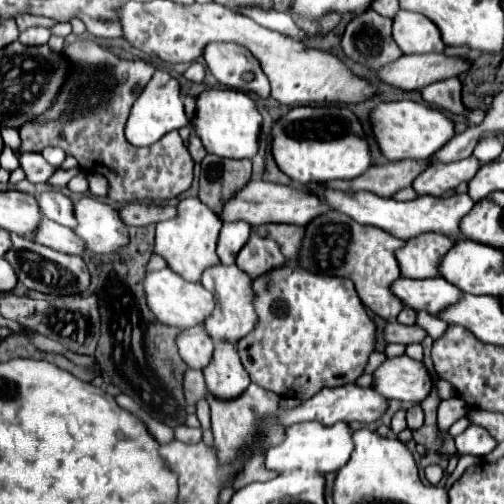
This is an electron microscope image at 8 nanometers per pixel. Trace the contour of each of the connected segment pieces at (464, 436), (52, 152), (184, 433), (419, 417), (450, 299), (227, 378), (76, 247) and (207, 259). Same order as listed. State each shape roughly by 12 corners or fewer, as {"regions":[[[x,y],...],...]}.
{"regions":[[[482,426],[456,436],[458,452],[484,458],[496,446]],[[44,148],[44,156],[52,166],[60,168],[66,152],[62,148]],[[176,428],[176,440],[198,444],[202,428]],[[420,404],[406,412],[408,428],[418,430],[424,424]],[[398,278],[392,294],[436,314],[462,290],[444,278]],[[218,342],[204,368],[214,398],[238,398],[248,386],[236,346]],[[48,218],[36,242],[52,250],[82,256],[84,242],[72,228]],[[198,198],[156,226],[154,254],[188,282],[214,266],[222,222]]]}

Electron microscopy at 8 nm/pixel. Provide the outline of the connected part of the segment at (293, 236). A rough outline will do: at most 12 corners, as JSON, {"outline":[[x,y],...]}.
{"outline":[[296,224],[254,226],[272,238],[288,260],[296,258],[304,228]]}

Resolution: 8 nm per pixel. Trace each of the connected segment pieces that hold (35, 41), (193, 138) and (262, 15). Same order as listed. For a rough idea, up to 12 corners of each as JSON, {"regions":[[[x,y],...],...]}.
{"regions":[[[28,28],[20,34],[24,46],[42,46],[50,38],[48,28]],[[193,129],[188,150],[195,163],[207,155],[201,140]],[[246,6],[242,14],[266,28],[304,40],[288,12],[264,12]]]}

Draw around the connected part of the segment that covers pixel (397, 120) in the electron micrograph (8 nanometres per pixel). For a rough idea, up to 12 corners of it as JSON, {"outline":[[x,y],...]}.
{"outline":[[376,104],[370,128],[388,160],[430,158],[454,136],[438,108]]}

